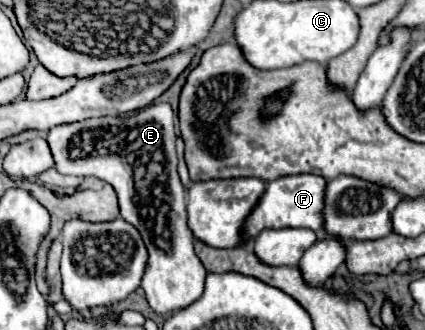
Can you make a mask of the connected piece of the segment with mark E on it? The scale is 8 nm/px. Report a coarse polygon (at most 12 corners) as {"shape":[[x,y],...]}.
{"shape":[[168,103],[48,133],[56,169],[96,177],[148,245],[142,289],[204,293]]}

